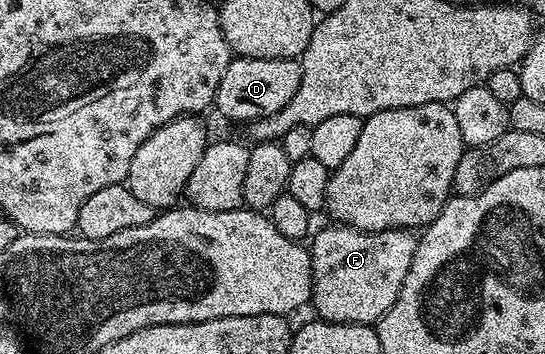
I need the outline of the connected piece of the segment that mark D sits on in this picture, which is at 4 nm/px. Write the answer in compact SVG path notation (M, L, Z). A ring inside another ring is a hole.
M247 56L231 59L228 70L224 70L224 78L220 78L216 109L218 108L220 115L227 116L230 120L249 122L268 118L284 110L284 106L292 102L292 94L298 92L301 77L302 65L297 59L256 58L253 60Z

